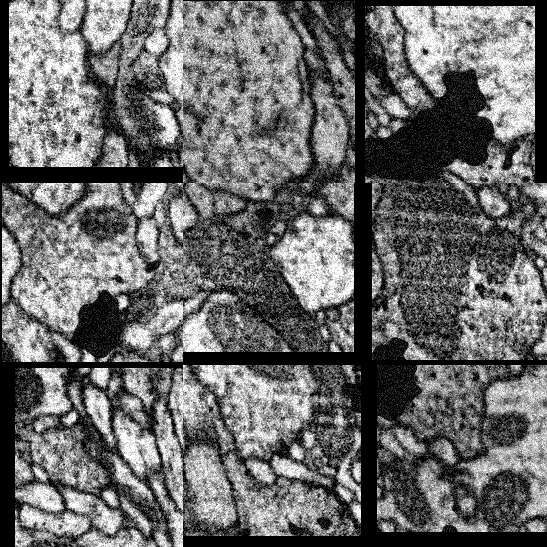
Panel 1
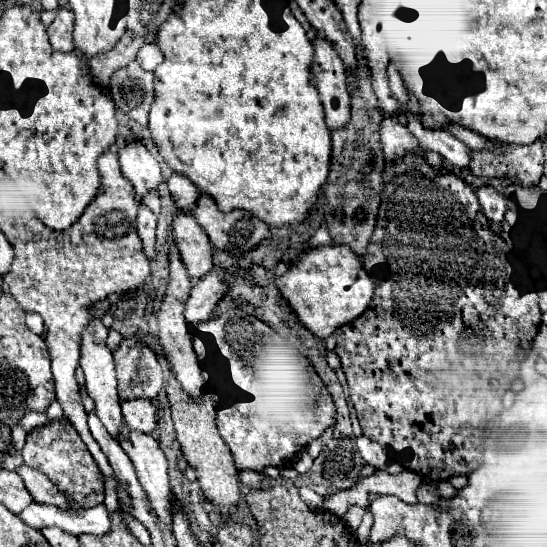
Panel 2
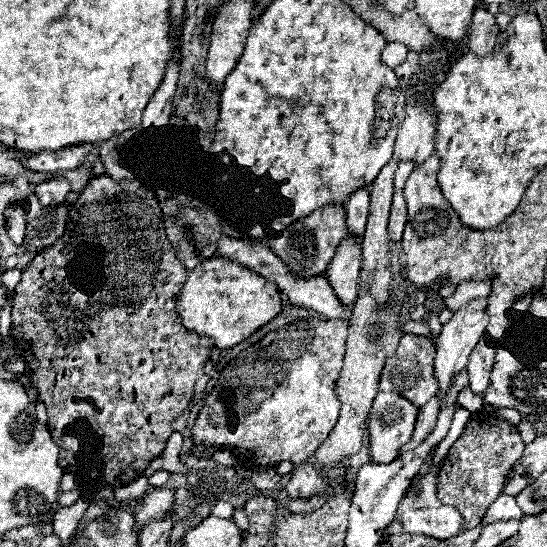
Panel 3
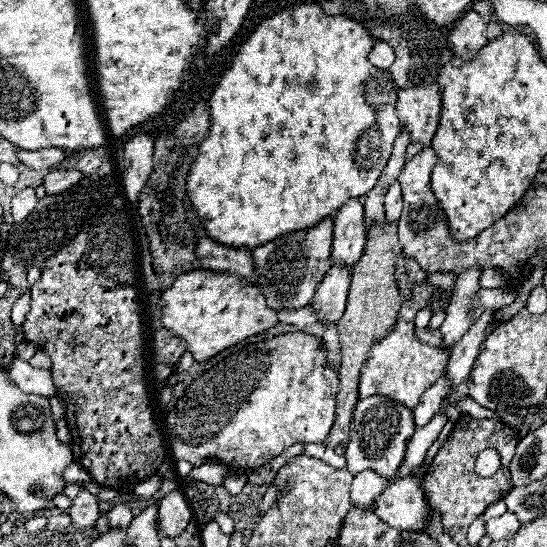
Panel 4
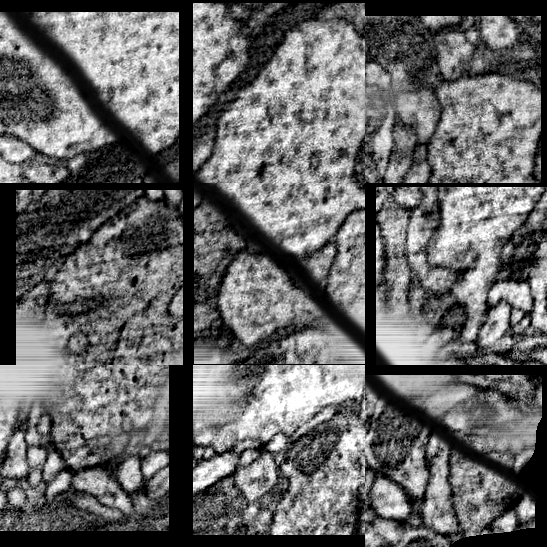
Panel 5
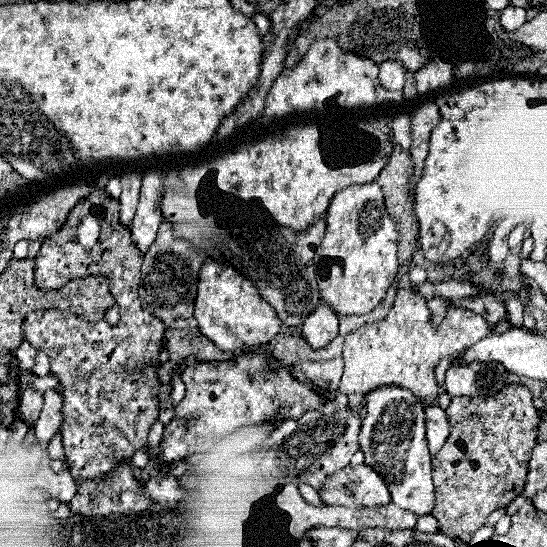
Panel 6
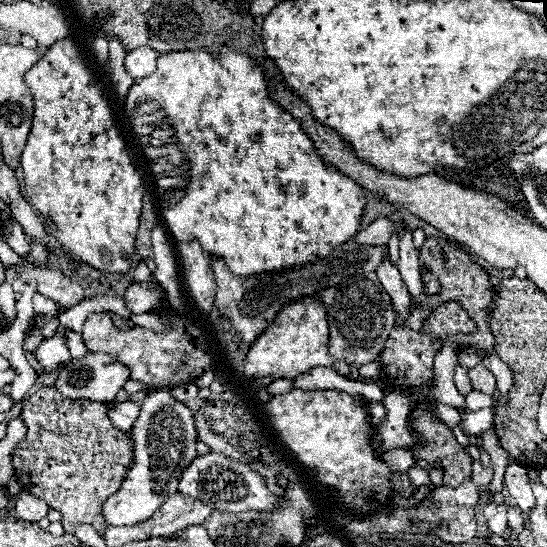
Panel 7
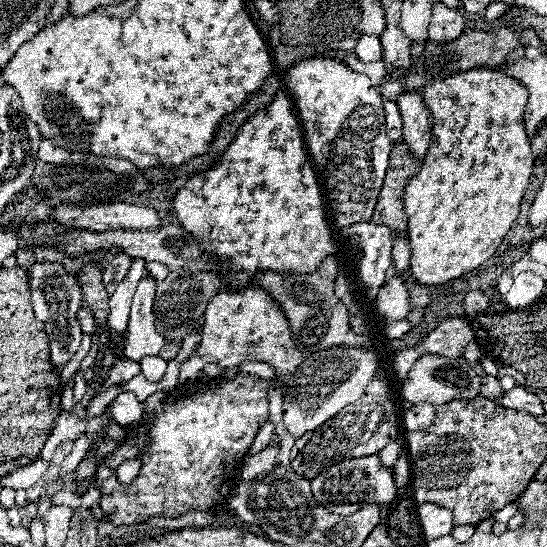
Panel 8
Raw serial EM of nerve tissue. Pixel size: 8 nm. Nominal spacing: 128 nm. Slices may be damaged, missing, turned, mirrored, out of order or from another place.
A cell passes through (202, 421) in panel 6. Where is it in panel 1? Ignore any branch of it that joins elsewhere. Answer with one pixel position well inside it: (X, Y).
(263, 387)

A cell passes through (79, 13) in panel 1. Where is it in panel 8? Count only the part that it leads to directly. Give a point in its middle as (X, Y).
(446, 23)

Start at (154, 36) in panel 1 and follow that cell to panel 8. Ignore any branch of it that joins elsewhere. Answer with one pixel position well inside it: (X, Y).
(369, 51)

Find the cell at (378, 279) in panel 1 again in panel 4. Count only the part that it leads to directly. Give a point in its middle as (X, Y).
(210, 309)

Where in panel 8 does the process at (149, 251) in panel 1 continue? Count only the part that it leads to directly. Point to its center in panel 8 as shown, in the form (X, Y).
(394, 125)

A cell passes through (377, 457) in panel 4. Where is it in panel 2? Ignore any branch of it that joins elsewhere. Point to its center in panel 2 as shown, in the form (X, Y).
(142, 416)

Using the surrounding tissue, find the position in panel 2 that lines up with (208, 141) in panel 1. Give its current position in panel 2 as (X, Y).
(218, 141)

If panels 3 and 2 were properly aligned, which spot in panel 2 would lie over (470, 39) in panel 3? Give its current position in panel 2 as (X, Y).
(76, 39)

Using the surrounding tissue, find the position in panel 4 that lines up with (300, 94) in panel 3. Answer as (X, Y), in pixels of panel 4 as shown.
(289, 97)

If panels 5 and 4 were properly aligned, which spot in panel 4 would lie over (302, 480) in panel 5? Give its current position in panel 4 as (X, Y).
(275, 503)

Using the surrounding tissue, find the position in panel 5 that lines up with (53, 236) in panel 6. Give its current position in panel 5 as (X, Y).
(83, 251)

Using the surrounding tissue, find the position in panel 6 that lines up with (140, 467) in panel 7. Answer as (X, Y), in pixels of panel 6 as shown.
(419, 466)

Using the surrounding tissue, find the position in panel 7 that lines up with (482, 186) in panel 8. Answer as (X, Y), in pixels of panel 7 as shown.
(72, 171)

